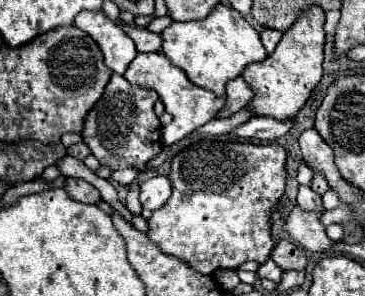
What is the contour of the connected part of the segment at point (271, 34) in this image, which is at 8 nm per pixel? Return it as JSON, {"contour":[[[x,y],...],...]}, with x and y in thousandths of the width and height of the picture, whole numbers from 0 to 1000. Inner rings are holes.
{"contour":[[[729,95],[729,101],[712,115],[712,128],[718,128],[718,149],[723,149],[729,176],[745,182],[751,162],[756,162],[756,149],[762,149],[767,128],[773,128],[773,108],[762,108],[762,101],[734,101],[734,95]]]}

